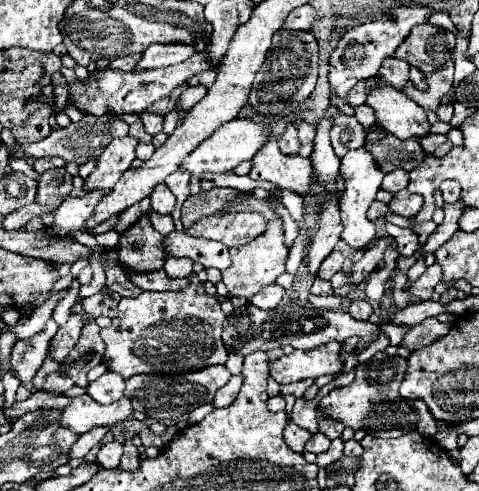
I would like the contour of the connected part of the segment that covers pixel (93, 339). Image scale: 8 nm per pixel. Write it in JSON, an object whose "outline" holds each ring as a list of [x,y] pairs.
{"outline":[[[79,302],[73,304],[71,308],[71,314],[81,314],[83,316],[83,332],[81,332],[81,338],[79,338],[79,344],[73,348],[71,356],[67,356],[65,362],[61,362],[61,370],[67,370],[67,376],[73,380],[75,386],[81,386],[81,388],[87,388],[89,386],[89,380],[87,380],[87,372],[101,364],[103,362],[103,352],[105,352],[105,346],[103,346],[103,340],[99,336],[99,326],[95,322],[95,318],[89,318],[85,312],[83,312],[83,306],[79,306]]]}

